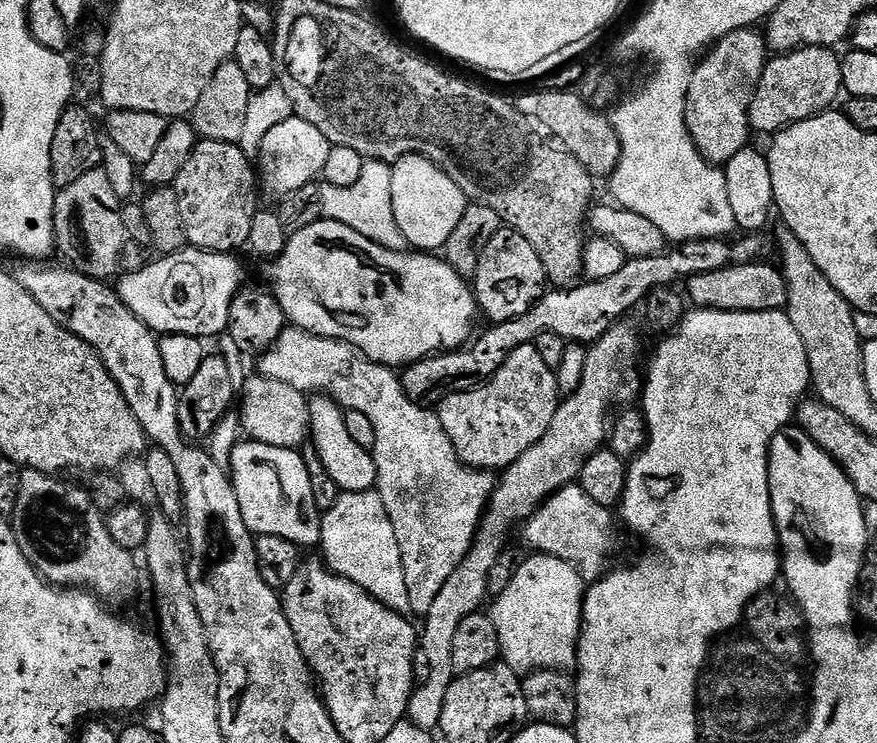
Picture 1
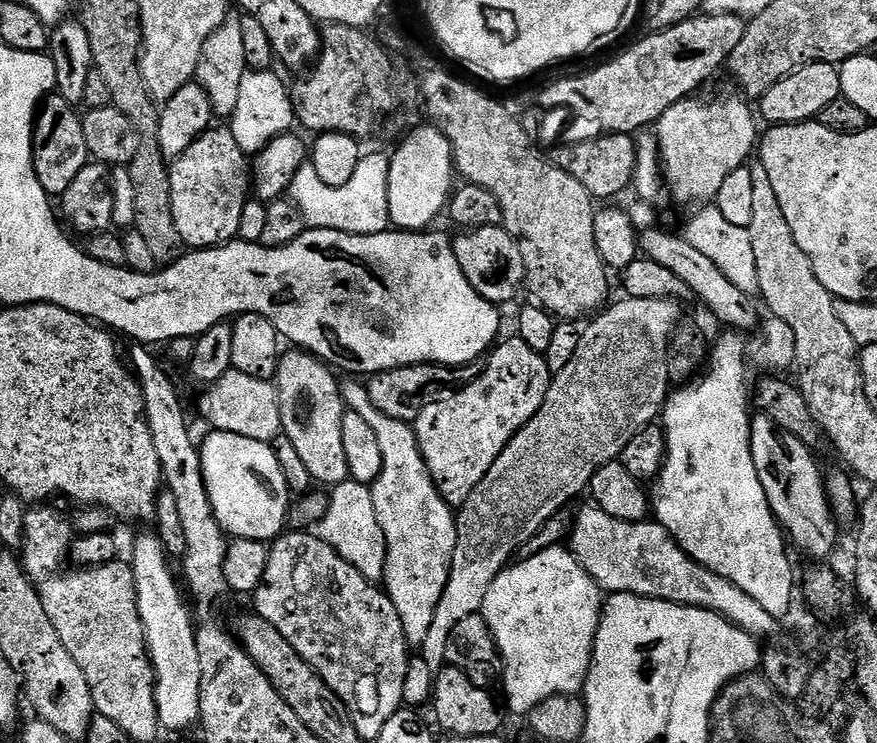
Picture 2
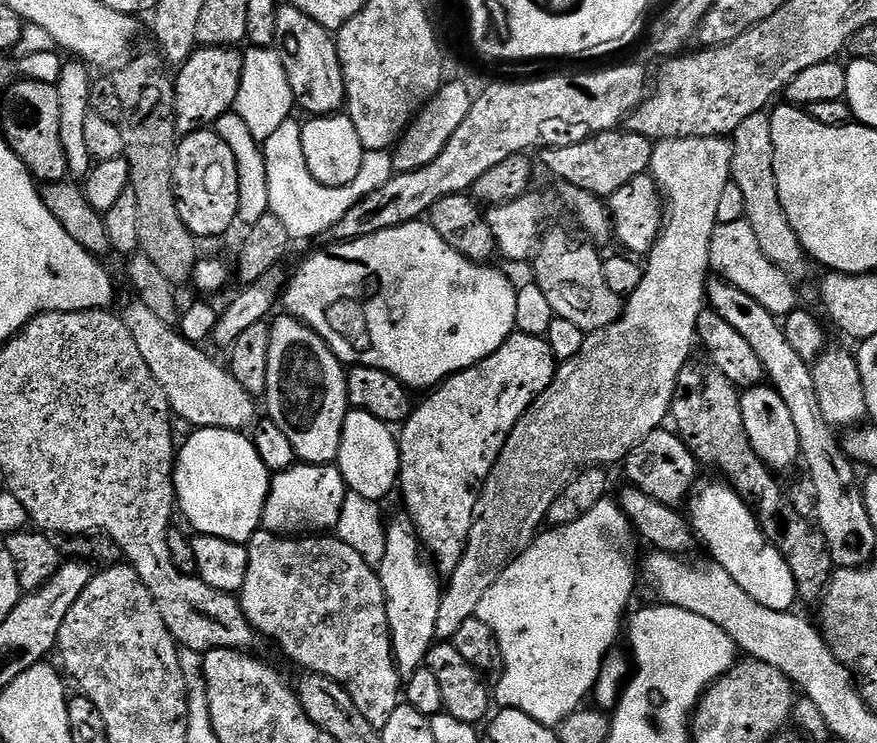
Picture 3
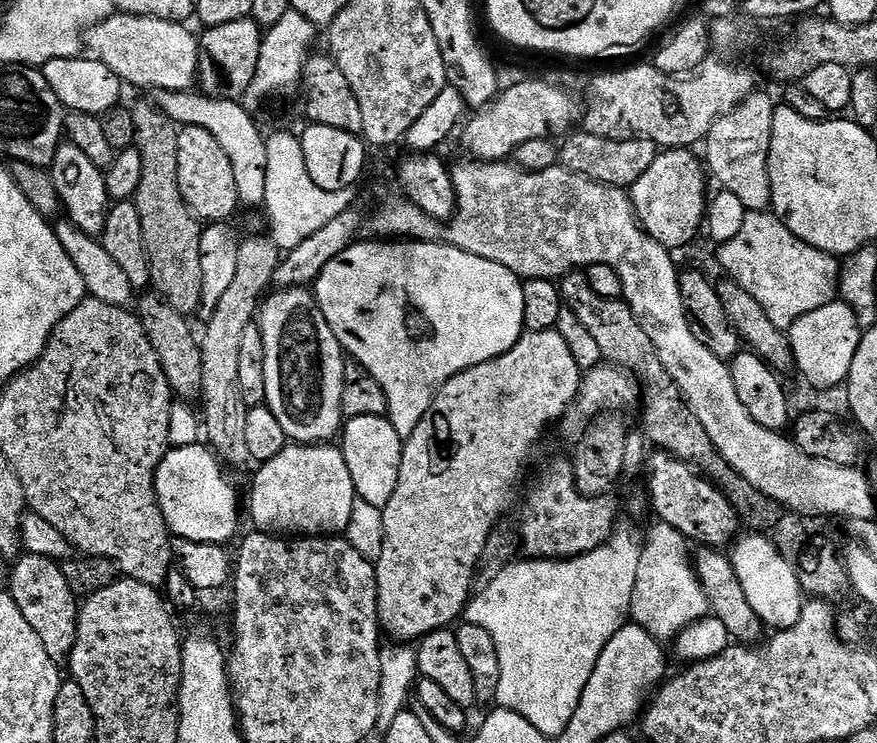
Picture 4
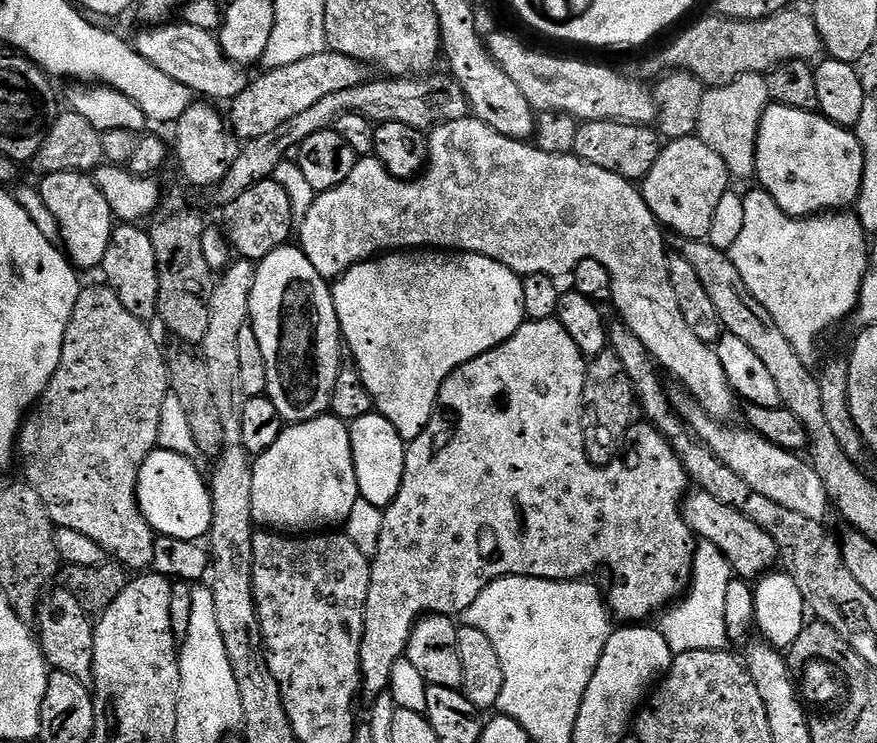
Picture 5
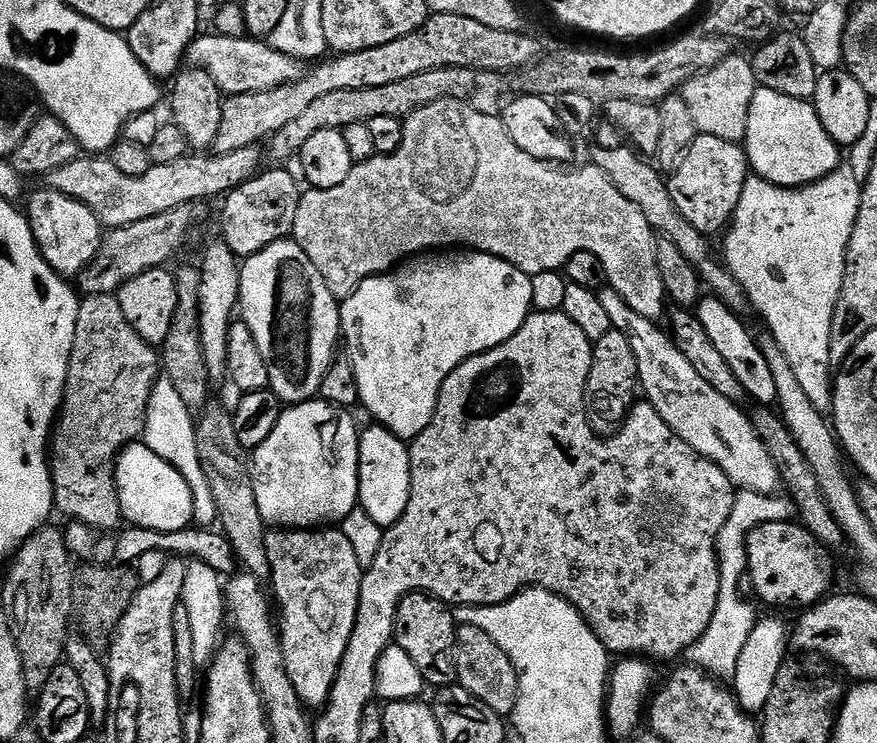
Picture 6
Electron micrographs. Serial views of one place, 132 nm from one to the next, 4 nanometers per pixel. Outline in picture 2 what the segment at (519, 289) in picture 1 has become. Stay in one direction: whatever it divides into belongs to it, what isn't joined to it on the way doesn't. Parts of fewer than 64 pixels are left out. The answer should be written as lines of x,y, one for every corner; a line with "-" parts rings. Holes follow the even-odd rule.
502,226
473,228
461,231
459,235
460,237
452,240
452,249
470,286
492,304
505,306
504,304
510,303
519,294
520,288
522,292
526,284
522,254
514,237

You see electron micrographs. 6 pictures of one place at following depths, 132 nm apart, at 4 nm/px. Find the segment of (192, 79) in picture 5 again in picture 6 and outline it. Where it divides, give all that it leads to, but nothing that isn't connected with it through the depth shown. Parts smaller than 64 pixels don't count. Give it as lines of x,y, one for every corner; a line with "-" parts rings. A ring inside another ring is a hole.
217,34
204,35
197,35
189,46
187,63
193,68
206,70
206,74
210,74
214,82
218,82
225,97
274,90
283,84
293,84
302,75
301,61
279,53
263,39
248,36
232,38

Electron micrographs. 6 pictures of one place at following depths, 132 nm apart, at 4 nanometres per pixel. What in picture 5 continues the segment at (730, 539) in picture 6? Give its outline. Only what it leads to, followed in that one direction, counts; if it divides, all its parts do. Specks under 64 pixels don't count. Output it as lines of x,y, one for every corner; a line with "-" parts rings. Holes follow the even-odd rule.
709,540
697,543
695,566
687,594
677,599
662,615
658,627
667,640
673,655
690,653
692,650
725,651
730,644
726,626
726,606
728,605
729,584
734,578
729,560
718,546

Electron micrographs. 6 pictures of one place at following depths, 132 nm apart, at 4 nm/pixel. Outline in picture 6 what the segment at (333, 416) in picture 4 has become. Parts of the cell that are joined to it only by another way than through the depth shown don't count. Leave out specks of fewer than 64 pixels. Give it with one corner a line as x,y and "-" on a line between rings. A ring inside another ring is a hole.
289,238
274,242
270,246
266,246
266,250
249,256
243,261
240,269
238,312
245,326
250,330
250,334
254,334
254,342
258,342
258,350
262,353
262,358
266,358
266,366
268,367
268,387
272,393
288,406
304,404
308,400
317,399
320,387
322,386
322,378
326,378
326,370
330,367
334,357
337,355
336,344
338,348
338,341
342,336
340,331
340,304
338,303
337,297
330,294
330,290
326,286
322,274
318,274
318,270
314,270
314,262
310,262
310,258
306,258
302,246
298,246
295,239

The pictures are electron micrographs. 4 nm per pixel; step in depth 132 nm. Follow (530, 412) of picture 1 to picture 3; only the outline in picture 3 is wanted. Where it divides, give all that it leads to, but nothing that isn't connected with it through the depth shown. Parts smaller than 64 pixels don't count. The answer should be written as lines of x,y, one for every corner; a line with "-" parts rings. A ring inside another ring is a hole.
516,332
508,337
507,342
494,355
454,373
429,395
433,395
429,400
421,404
419,401
399,429
398,492
404,495
407,519
412,521
425,553
441,573
452,573
458,562
462,562
462,554
470,538
472,519
476,517
476,503
486,478
494,462
498,462
498,454
502,454
502,446
506,446
510,430
514,430
516,423
524,417
525,410
552,385
557,367
557,358
545,337

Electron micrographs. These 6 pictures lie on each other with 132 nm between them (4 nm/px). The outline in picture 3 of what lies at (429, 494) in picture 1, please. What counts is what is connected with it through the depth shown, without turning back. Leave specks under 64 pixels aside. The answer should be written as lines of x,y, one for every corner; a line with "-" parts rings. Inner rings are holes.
401,518
387,525
386,554
380,563
378,575
382,582
382,595
388,599
386,614
392,631
396,668
401,677
407,678
425,667
428,651
437,643
438,606
442,595
441,577
433,561
426,555
411,520

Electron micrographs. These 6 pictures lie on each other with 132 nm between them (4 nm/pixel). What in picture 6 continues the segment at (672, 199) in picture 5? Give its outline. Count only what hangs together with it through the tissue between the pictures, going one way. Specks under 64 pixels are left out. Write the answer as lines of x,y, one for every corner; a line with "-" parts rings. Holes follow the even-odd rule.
697,135
684,159
671,173
672,180
670,176
667,186
670,198
674,198
674,206
678,206
680,213
690,221
690,226
705,234
723,233
732,222
738,198
742,198
742,186
746,186
749,175
748,154
740,144

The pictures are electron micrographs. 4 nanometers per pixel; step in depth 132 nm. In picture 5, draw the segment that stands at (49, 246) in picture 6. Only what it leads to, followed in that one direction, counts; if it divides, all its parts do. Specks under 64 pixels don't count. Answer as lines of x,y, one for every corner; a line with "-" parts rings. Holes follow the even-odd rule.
55,172
44,176
41,181
38,184
40,193
50,209
50,214
54,214
54,222
58,222
62,248
68,259
80,270
83,268
99,269
106,258
106,246
110,246
114,217
110,210
110,202
106,202
102,190
98,190
95,179
86,172

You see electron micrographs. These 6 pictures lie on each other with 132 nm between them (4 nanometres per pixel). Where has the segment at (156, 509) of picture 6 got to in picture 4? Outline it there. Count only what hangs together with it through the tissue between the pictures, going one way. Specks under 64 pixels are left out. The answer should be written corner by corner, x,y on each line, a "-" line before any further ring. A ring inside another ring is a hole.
203,443
191,444
185,448
173,447
164,456
156,471
156,503
168,523
173,537
190,542
210,542
211,544
229,543
228,539
236,532
242,516
242,500
236,497
236,488
224,477
225,465
211,447

